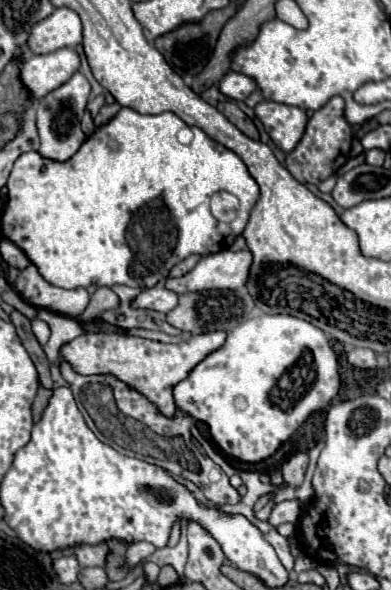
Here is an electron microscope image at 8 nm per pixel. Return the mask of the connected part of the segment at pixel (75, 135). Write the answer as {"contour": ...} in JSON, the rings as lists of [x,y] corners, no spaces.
{"contour":[[[74,72],[74,76],[58,86],[54,92],[50,92],[44,100],[38,102],[38,136],[40,136],[40,148],[38,152],[44,158],[52,158],[52,160],[68,160],[84,142],[86,134],[80,130],[80,118],[84,116],[86,110],[86,102],[88,102],[88,80],[80,74]]]}

